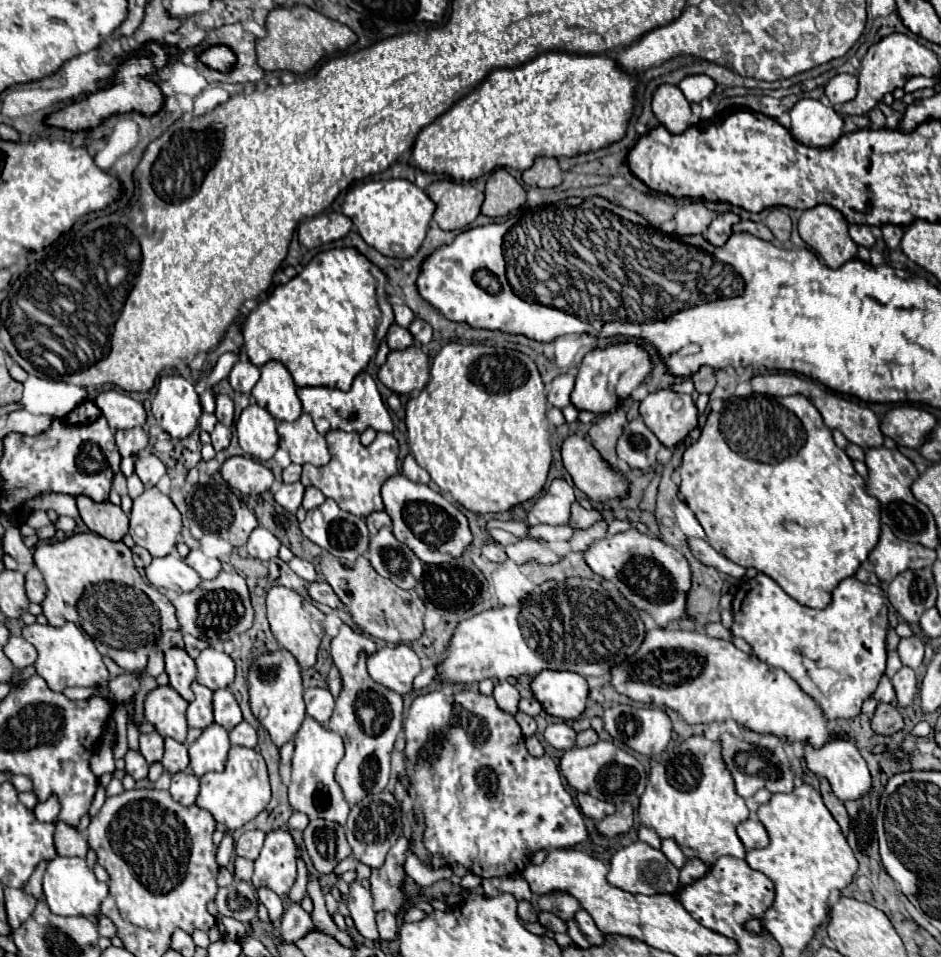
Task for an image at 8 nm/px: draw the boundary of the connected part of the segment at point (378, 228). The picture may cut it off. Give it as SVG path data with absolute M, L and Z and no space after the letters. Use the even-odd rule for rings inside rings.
M386 179L386 181L366 181L354 185L344 199L342 213L352 219L362 239L378 249L386 257L406 259L412 257L428 231L430 219L434 215L436 203L426 195L426 191L418 189L408 179ZM392 245L400 245L400 253L392 251Z

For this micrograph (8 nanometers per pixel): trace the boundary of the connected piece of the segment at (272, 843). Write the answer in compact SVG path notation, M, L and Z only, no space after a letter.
M270 831L264 849L254 861L252 885L256 889L268 887L276 895L288 895L296 881L296 845L290 833Z

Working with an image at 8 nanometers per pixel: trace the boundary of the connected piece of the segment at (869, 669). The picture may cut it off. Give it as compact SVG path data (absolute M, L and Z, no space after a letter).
M758 573L754 579L744 581L734 595L732 633L742 637L752 647L754 655L760 657L766 665L784 669L802 687L804 693L820 703L828 719L850 719L860 715L862 703L872 697L886 669L886 605L888 601L878 585L860 583L856 577L848 577L834 589L832 603L826 609L812 609L792 599L772 577Z

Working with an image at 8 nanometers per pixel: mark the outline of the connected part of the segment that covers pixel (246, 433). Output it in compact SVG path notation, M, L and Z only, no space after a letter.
M248 405L242 411L236 429L238 429L240 447L252 457L266 461L276 453L278 449L276 423L266 409L258 405Z

